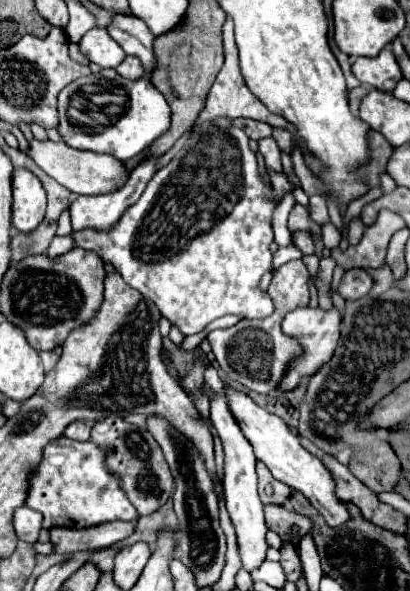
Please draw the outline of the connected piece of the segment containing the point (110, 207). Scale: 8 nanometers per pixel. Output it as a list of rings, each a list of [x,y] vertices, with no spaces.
[[[159,159],[141,161],[131,171],[129,181],[119,191],[93,195],[93,197],[77,197],[69,207],[73,229],[83,229],[83,227],[107,229],[107,227],[111,227],[111,223],[115,223],[115,219],[119,219],[119,213],[123,213],[131,203],[135,203],[139,199],[147,181],[151,179],[151,175],[155,175],[157,161]]]

